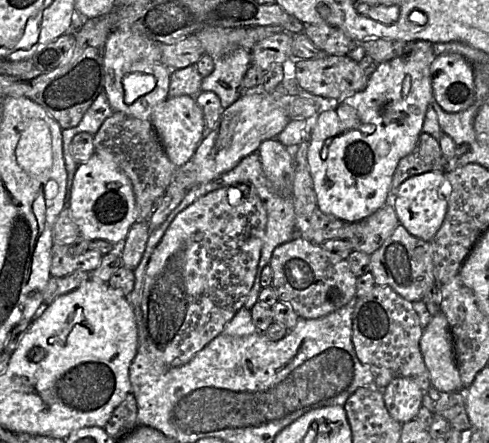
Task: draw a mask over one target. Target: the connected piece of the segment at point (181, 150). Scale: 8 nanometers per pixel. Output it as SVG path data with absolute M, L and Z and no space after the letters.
M189 95L168 97L153 109L150 122L156 130L168 158L178 168L192 159L206 133L203 111L195 98Z

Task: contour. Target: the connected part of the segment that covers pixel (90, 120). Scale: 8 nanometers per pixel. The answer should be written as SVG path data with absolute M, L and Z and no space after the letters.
M102 91L84 113L78 125L68 129L62 129L63 157L67 171L65 207L70 206L72 183L78 167L70 152L70 145L74 136L80 132L88 132L94 136L105 119L111 116L113 112L106 92Z

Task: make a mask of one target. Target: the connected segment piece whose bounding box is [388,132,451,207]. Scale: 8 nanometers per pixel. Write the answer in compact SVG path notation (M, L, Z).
M422 132L411 153L404 156L394 172L388 195L388 203L393 205L400 185L409 177L428 171L447 172L451 167L440 148L439 139Z

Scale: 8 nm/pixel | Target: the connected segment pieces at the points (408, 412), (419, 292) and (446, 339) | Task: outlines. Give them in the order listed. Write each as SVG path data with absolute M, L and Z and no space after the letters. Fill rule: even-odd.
M406 377L394 378L383 388L386 409L401 424L416 418L424 393L416 382Z
M398 223L393 233L370 255L370 273L377 286L389 286L410 302L422 300L428 288L436 284L430 241L411 235Z
M443 312L432 316L424 329L420 351L429 371L432 387L443 392L464 389L455 361L452 334Z

